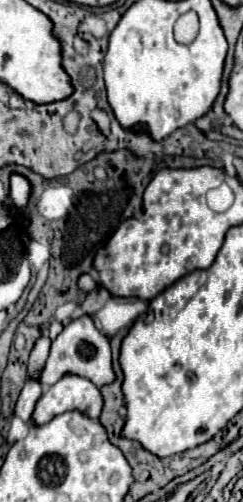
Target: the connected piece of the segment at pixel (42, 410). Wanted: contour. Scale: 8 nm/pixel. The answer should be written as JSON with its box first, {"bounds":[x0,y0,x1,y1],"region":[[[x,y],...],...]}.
{"bounds":[33,375,103,425],"region":[[[67,375],[67,377],[61,377],[47,391],[43,391],[33,411],[33,423],[45,425],[55,415],[61,415],[73,409],[79,409],[87,413],[91,419],[97,419],[103,409],[103,395],[89,379]]]}

